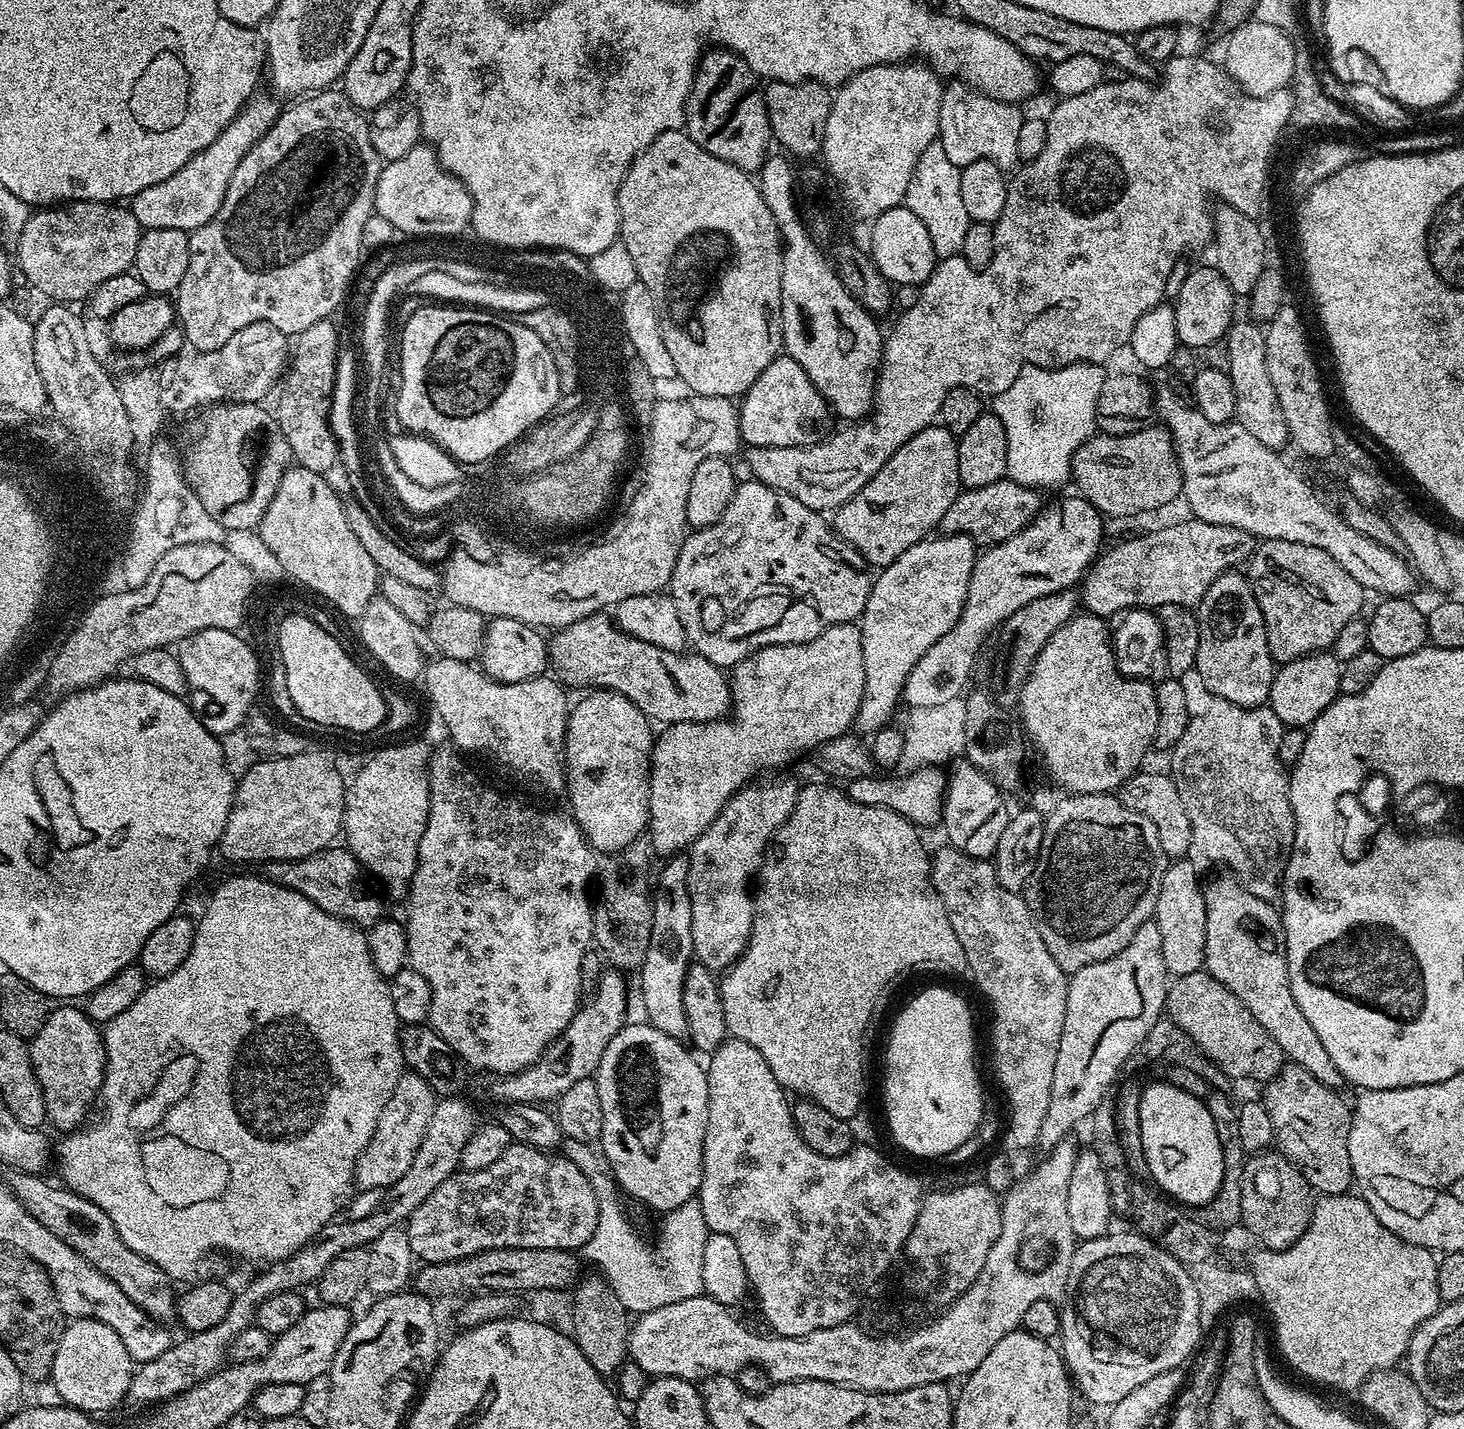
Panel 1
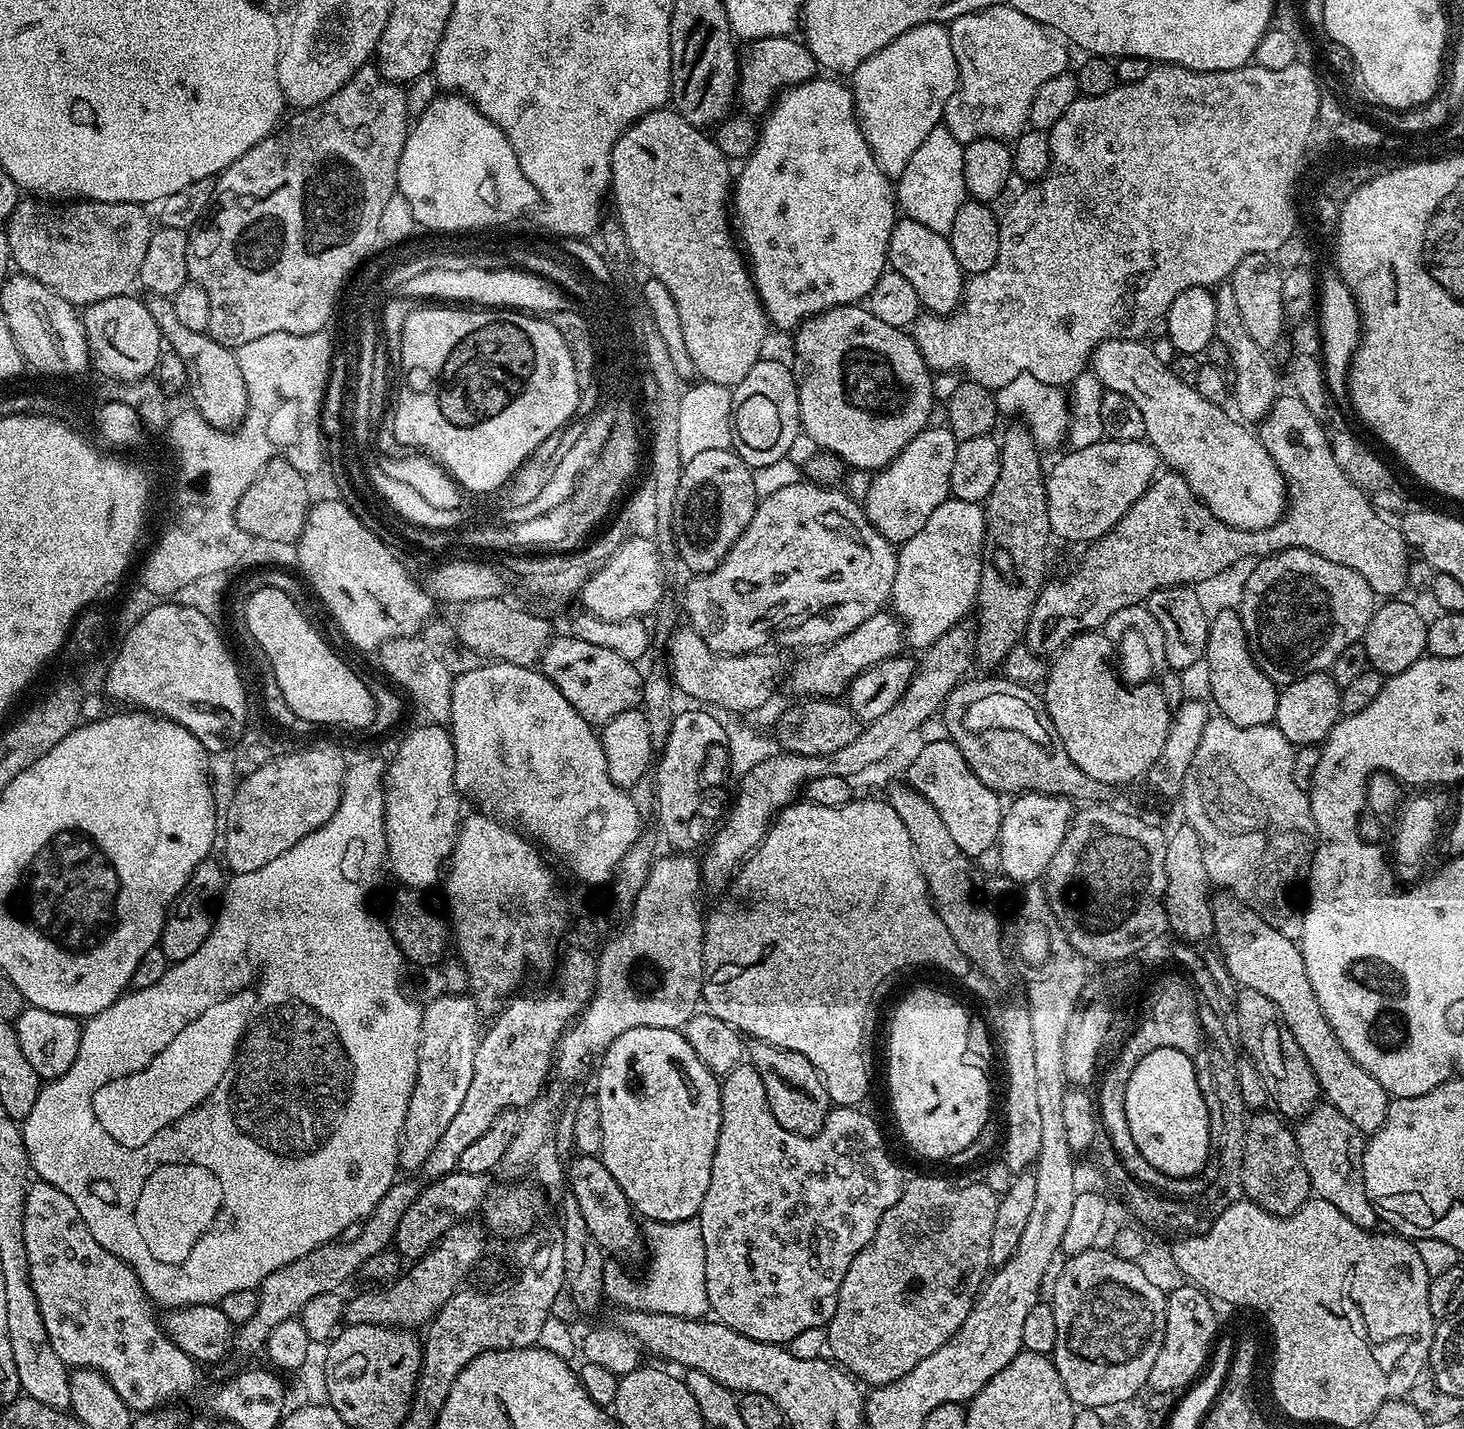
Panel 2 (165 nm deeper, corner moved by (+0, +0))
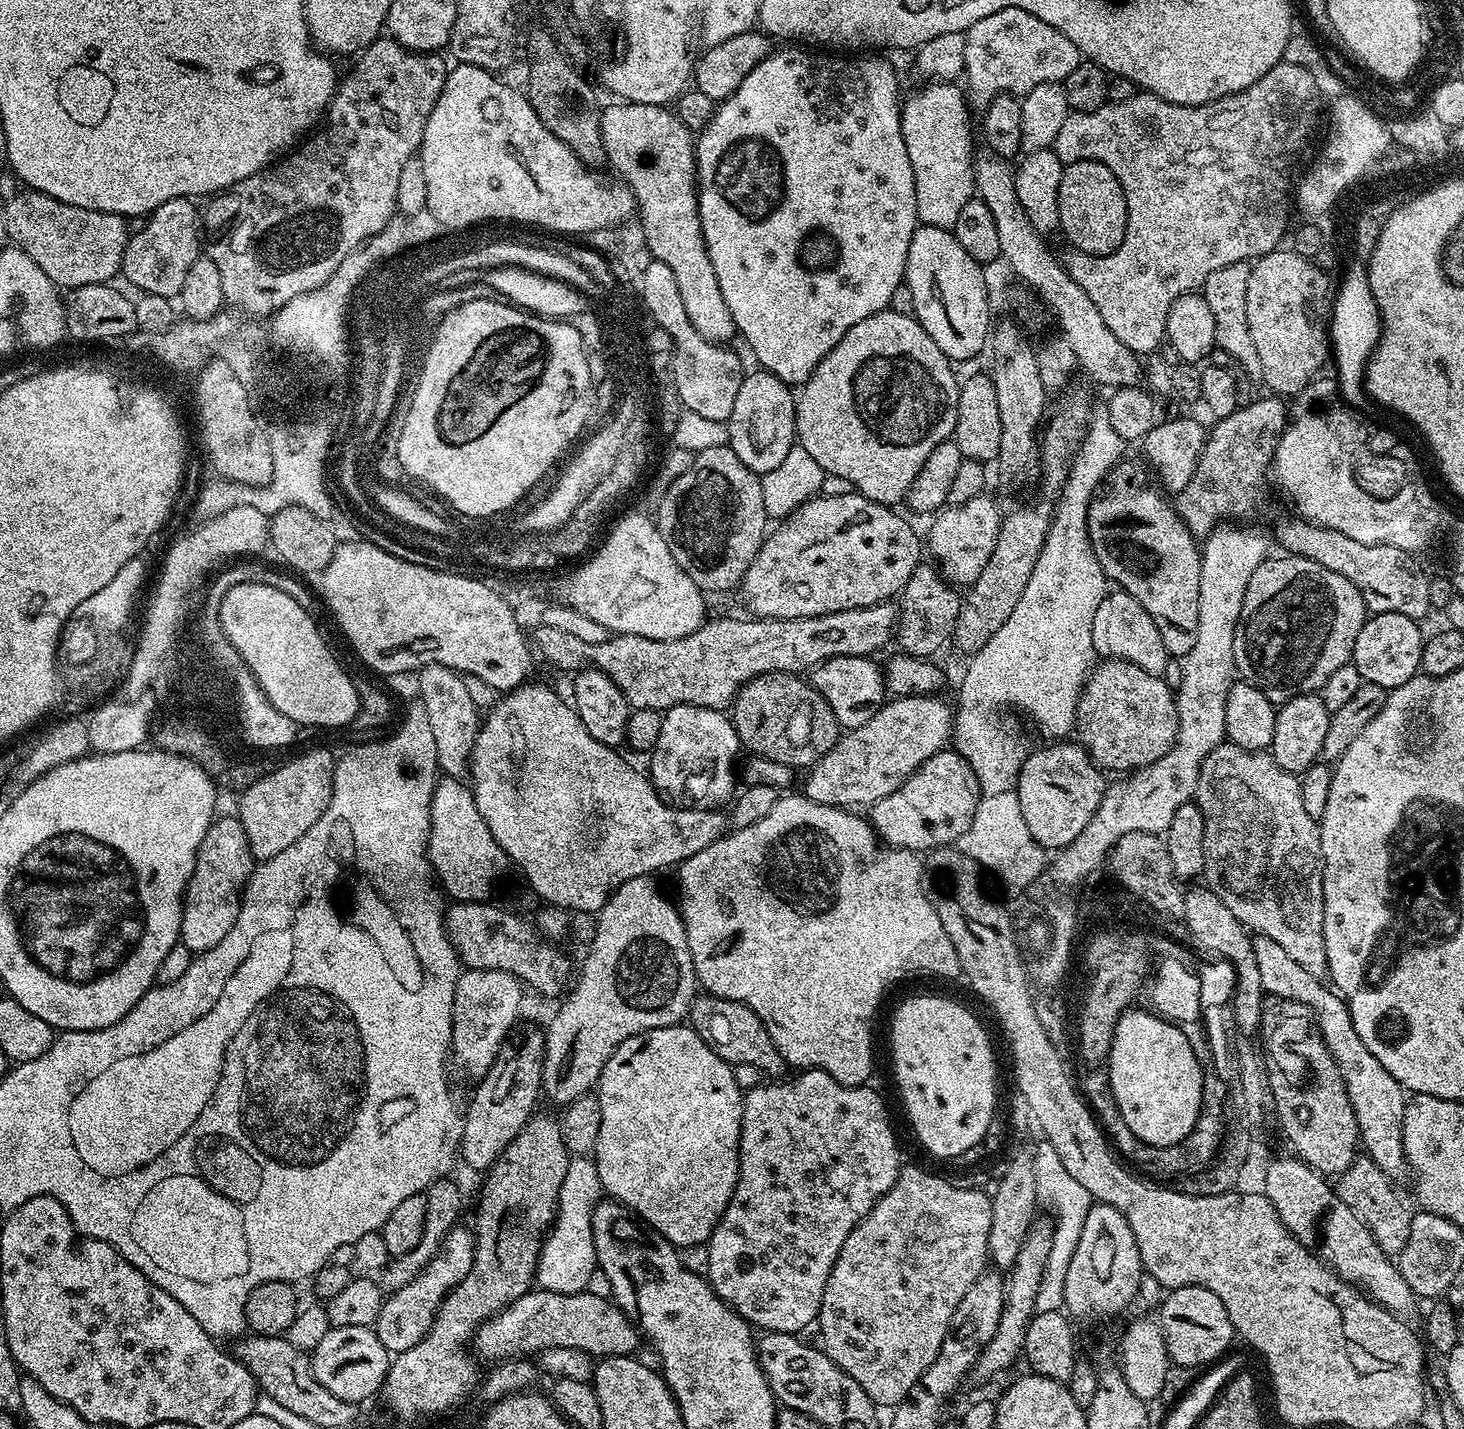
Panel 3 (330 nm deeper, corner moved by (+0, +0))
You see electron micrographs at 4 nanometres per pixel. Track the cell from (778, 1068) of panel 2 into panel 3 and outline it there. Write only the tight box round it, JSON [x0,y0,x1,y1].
[686,994,786,1078]

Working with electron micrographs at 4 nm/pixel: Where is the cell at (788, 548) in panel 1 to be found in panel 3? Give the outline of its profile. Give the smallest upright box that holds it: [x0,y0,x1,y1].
[738,494,922,620]

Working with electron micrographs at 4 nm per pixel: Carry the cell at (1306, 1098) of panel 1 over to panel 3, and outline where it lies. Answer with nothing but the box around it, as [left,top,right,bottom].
[1334,1154,1413,1258]

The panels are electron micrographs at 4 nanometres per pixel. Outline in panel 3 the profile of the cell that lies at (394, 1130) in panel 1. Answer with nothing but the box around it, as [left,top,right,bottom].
[450,968,522,1078]

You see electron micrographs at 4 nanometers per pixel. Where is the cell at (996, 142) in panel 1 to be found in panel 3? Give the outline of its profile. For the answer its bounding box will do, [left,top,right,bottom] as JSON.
[962,8,1082,110]

